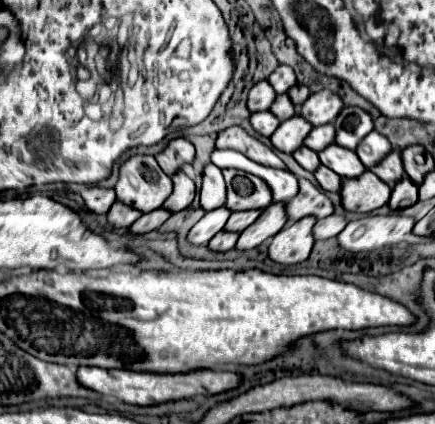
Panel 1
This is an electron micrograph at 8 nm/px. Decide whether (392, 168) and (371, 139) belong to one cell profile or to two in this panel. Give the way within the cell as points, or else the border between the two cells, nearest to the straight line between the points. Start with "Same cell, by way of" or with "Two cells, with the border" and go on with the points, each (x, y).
Two cells, with the border (371, 169), (373, 166), (378, 165), (379, 162), (382, 162), (383, 158), (386, 158), (387, 154), (390, 154), (392, 150)

